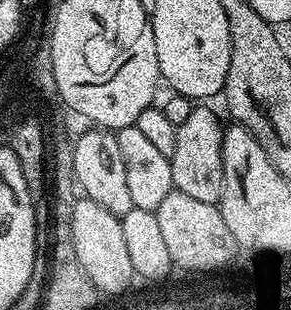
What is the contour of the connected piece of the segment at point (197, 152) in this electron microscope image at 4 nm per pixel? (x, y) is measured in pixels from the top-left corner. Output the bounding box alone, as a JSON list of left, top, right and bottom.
[169,105,224,204]

